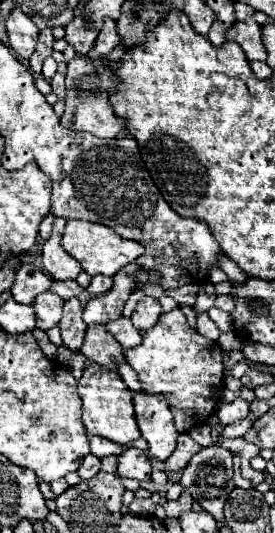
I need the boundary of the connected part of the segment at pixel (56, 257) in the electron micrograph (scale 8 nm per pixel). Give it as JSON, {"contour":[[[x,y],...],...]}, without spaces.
{"contour":[[[55,218],[53,232],[49,242],[43,244],[43,270],[53,278],[53,280],[75,280],[77,274],[81,272],[81,264],[69,256],[61,248],[61,232],[63,232],[63,218]]]}

